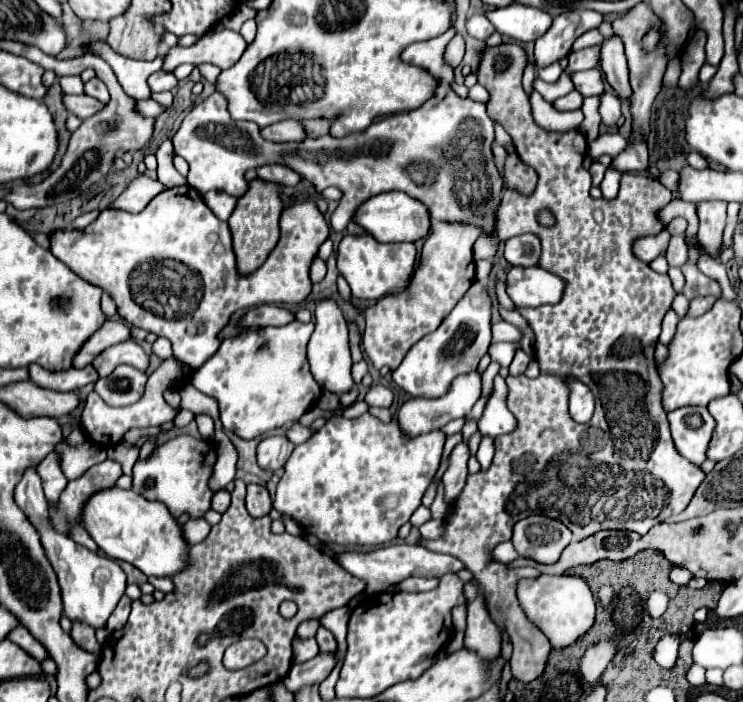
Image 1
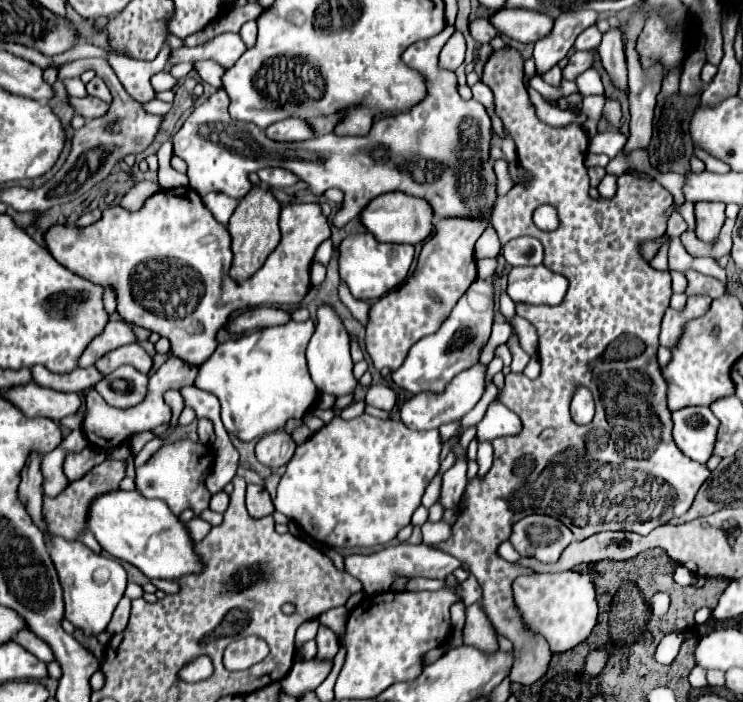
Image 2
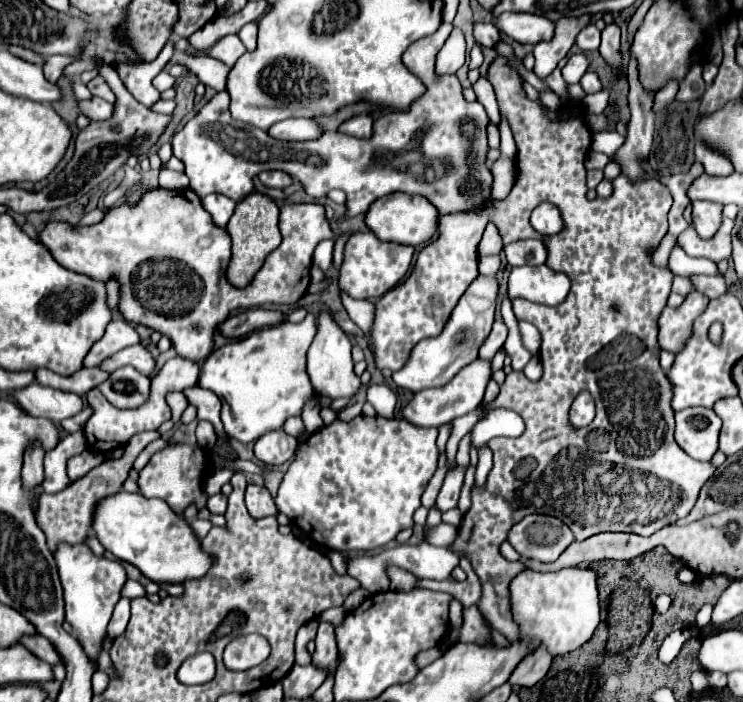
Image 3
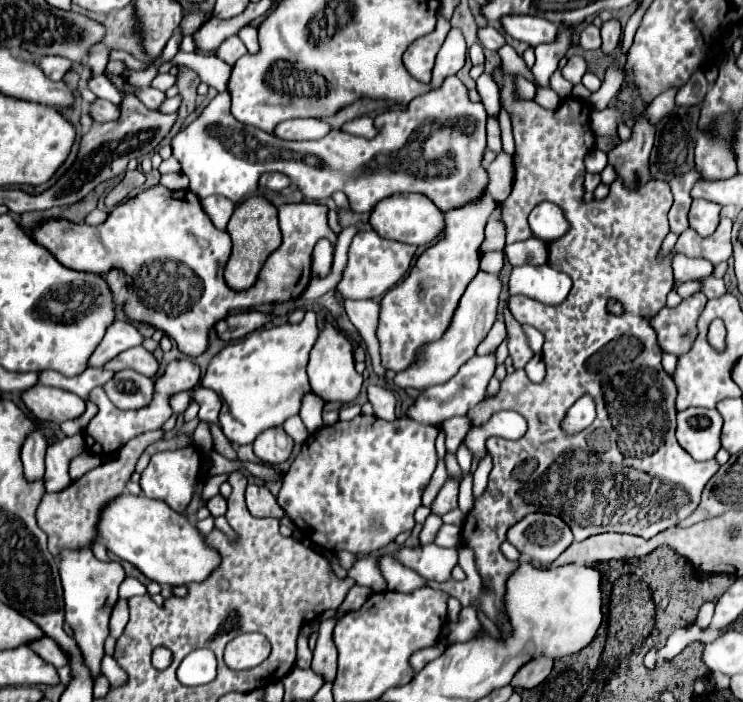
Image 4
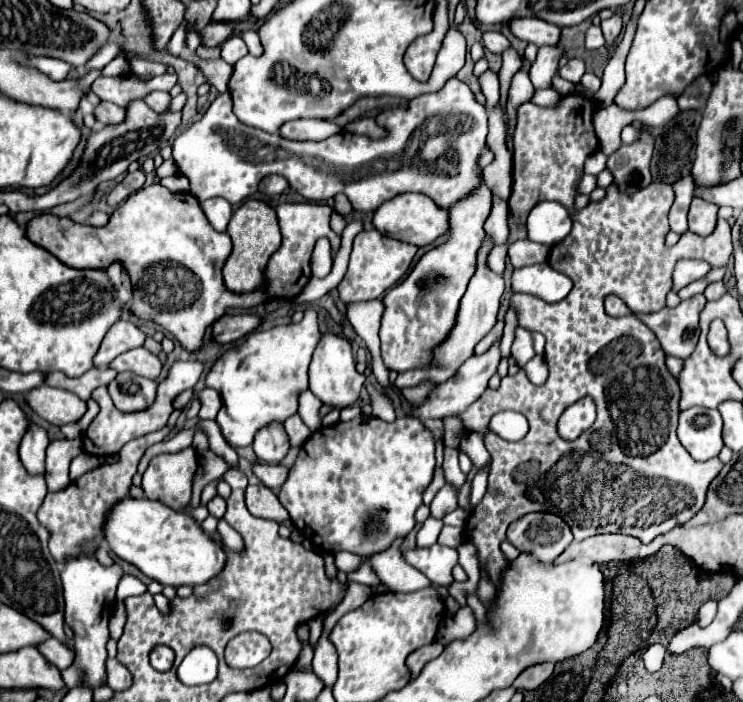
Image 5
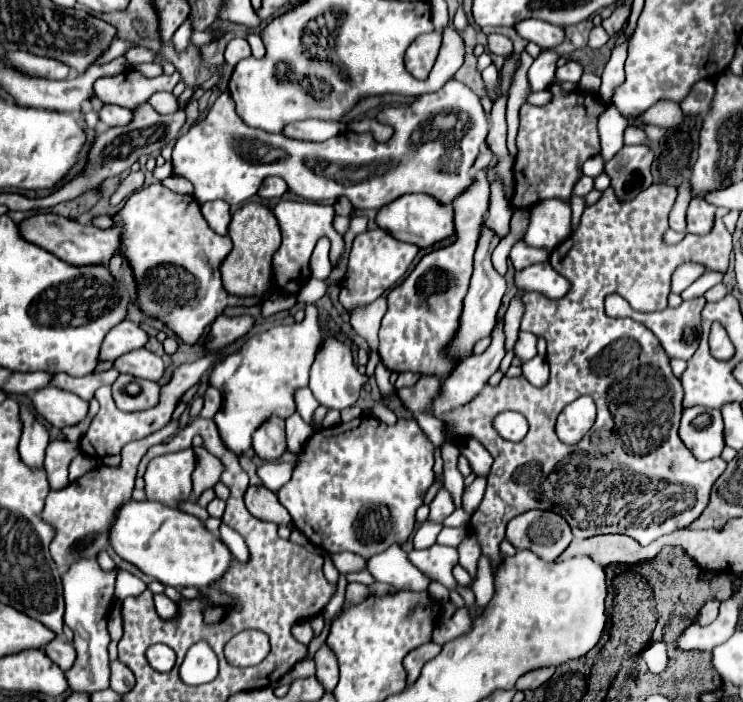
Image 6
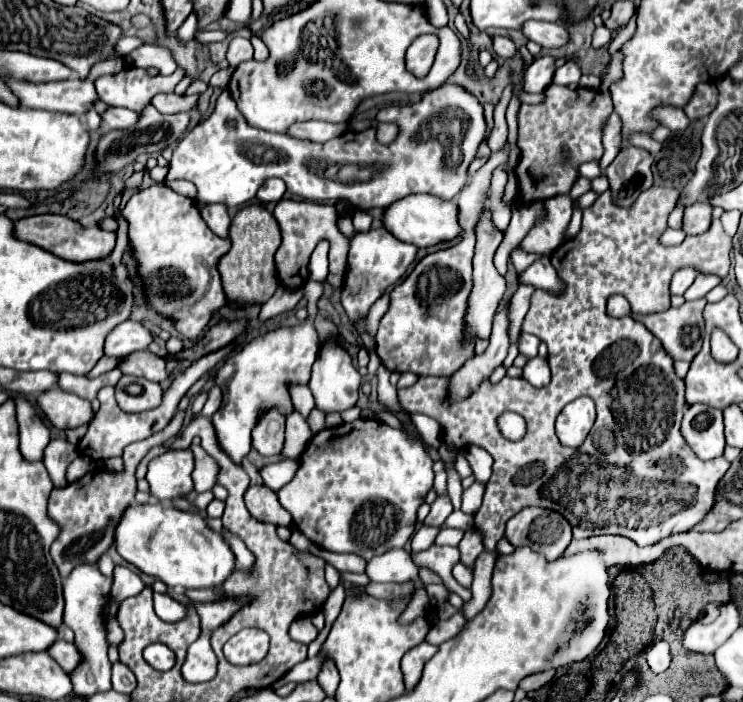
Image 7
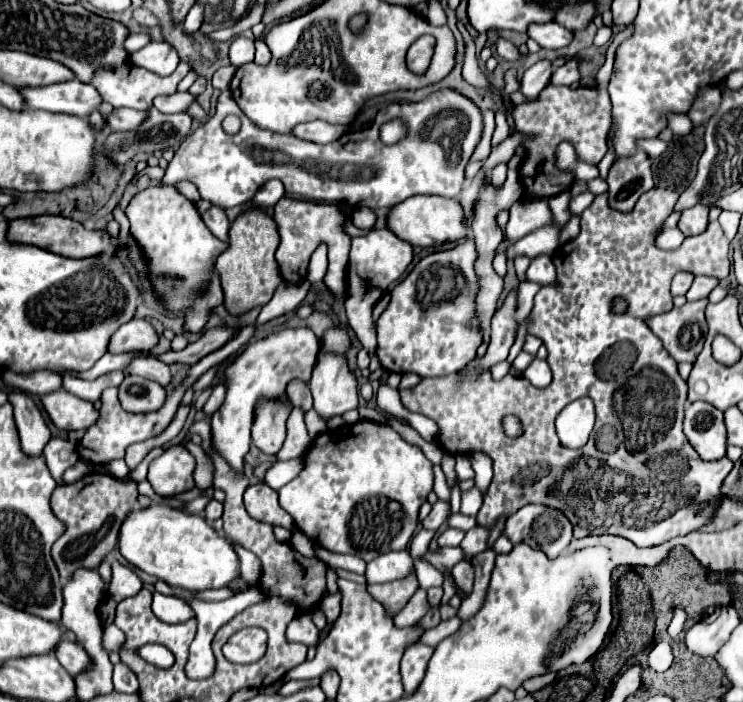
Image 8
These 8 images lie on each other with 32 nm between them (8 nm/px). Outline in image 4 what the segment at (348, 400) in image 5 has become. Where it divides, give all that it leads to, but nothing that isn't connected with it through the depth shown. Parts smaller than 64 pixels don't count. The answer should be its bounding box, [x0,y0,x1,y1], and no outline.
[308,320,362,402]

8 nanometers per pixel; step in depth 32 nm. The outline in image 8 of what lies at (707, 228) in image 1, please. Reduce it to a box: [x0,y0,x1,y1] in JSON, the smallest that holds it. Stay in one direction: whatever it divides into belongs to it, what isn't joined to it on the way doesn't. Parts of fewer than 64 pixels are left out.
[680,204,710,236]

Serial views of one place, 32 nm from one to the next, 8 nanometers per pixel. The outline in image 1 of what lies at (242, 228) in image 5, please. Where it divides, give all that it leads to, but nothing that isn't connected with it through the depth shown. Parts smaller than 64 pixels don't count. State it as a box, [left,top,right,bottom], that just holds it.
[228,178,284,274]

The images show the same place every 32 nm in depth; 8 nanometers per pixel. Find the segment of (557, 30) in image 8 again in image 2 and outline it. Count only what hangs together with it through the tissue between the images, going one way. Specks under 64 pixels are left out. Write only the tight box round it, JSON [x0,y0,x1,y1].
[490,8,554,42]

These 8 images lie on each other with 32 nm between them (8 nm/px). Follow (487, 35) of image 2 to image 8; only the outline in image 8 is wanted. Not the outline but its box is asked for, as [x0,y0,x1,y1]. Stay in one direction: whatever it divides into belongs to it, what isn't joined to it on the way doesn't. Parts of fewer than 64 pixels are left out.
[494,38,520,60]

